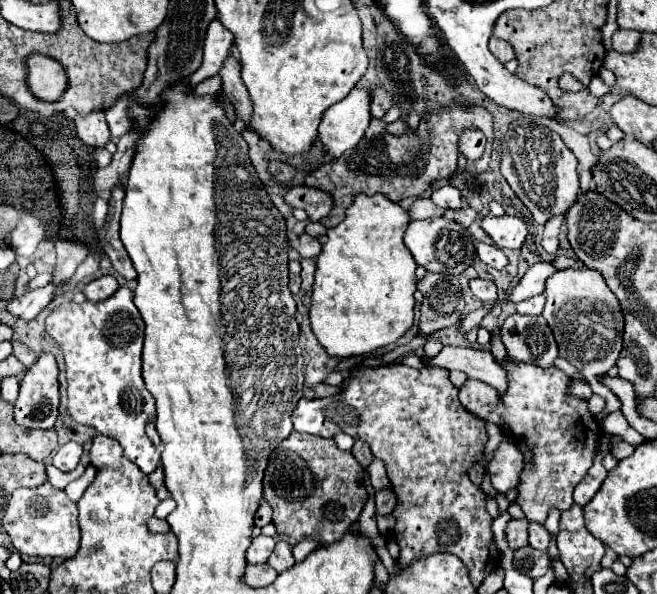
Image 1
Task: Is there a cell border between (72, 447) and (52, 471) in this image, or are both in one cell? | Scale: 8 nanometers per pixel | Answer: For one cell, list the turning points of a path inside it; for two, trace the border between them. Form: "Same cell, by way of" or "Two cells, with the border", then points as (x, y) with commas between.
Two cells, with the border (53, 464), (55, 465), (55, 467), (57, 467), (57, 469), (60, 469), (64, 472), (73, 471), (73, 469), (76, 469), (80, 465)

